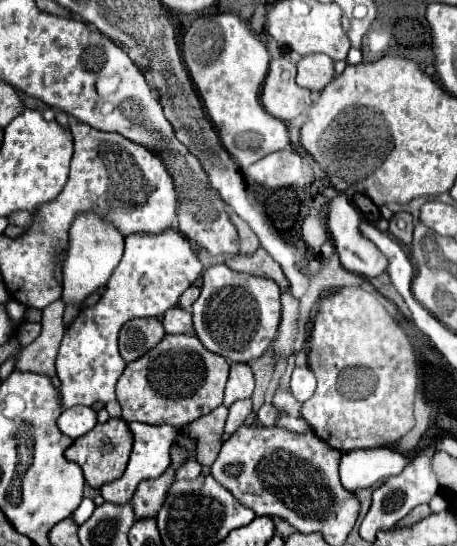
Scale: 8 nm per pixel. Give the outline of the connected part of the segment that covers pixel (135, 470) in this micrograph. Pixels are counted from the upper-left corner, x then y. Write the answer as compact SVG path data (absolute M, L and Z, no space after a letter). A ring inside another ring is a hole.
M140 422L127 424L133 435L132 454L126 472L122 474L122 478L116 480L116 504L126 504L134 496L136 486L142 480L158 478L170 466L170 444L178 436L178 430L169 425L153 426Z

